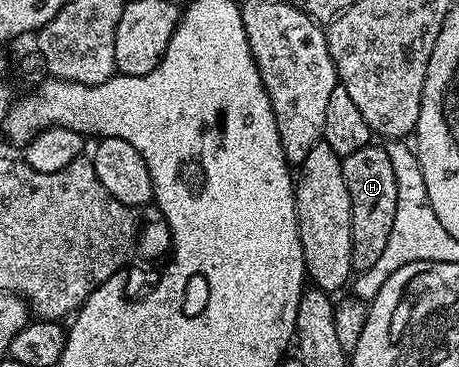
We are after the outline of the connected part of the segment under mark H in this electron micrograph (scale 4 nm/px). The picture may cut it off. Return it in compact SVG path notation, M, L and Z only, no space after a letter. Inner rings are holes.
M382 143L361 146L354 154L342 157L345 186L349 186L351 203L351 270L358 274L369 270L389 246L393 218L397 214L397 178L389 163L389 154Z

